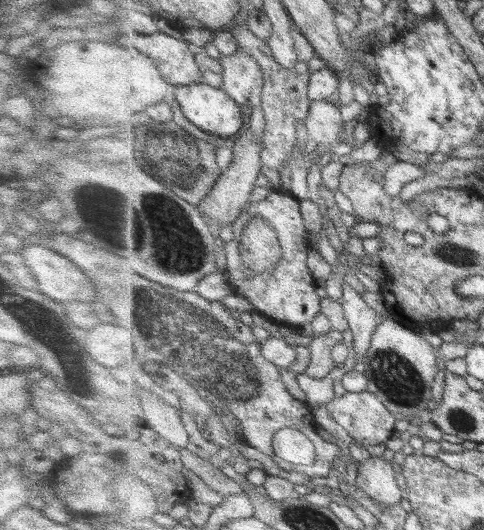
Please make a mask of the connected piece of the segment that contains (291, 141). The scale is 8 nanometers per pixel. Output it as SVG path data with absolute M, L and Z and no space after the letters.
M244 23L231 31L236 40L238 48L246 55L253 57L262 68L266 76L266 85L264 88L264 97L262 109L265 116L265 135L262 160L264 165L271 170L281 171L284 161L293 156L299 149L297 137L297 125L306 123L311 112L313 101L309 96L311 71L297 73L281 66L281 63L275 58L274 52L267 40L259 39L251 29L248 23Z

